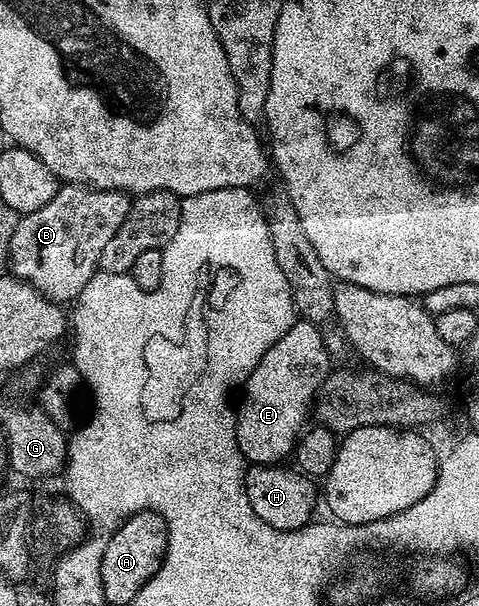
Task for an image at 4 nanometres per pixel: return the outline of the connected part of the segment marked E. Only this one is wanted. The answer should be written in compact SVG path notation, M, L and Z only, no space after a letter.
M295 320L289 331L267 351L264 359L256 363L252 375L248 375L241 390L242 402L236 405L236 439L247 462L276 465L293 454L294 443L307 424L306 413L308 417L318 389L332 371L330 353L318 329L321 328L315 322Z

